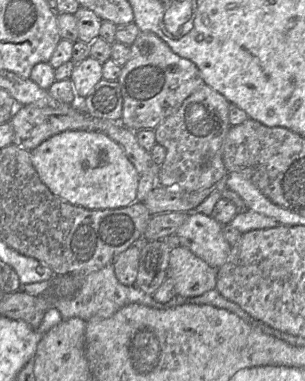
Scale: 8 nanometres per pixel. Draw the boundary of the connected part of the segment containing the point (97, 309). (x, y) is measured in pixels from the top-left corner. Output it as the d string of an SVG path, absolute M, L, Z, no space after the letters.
M109 264L99 270L86 272L83 274L84 281L82 287L74 295L59 299L54 308L57 309L61 315L62 320L70 318L80 318L88 321L92 318L109 318L114 315L122 307L136 303L151 308L167 309L182 304L196 304L196 305L211 305L217 308L225 309L238 316L238 313L244 316L252 323L252 318L245 312L238 304L223 297L216 289L210 290L200 296L196 297L183 297L176 295L167 303L159 303L154 300L152 295L144 293L142 290L135 286L122 285L116 278L112 264Z

